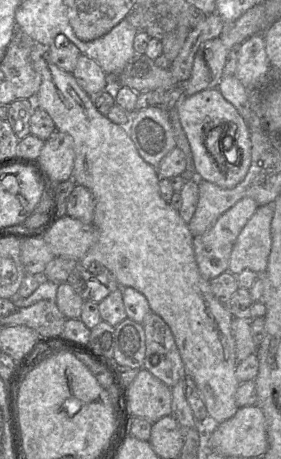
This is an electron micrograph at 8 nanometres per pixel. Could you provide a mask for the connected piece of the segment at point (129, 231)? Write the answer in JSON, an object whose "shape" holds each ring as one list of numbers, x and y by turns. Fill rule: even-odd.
{"shape":[[34,43,30,59,41,78,39,90,33,98,34,106,50,115,57,131,72,137,75,159,71,179,76,185,86,187,95,201,92,224,97,231,97,241,79,261,80,265,87,269,92,262,97,261,114,275,121,288,132,287,146,297,151,311,159,315,171,329,186,377,195,382,208,415,216,423,222,423,232,417,239,408,235,401,235,393,240,383,235,375,238,362,231,329,233,315,216,299,210,287,210,280,204,279,198,270,193,248,194,236,178,210,162,199,157,170,140,156,128,128,111,122,97,110,74,76,50,60,48,47]]}

